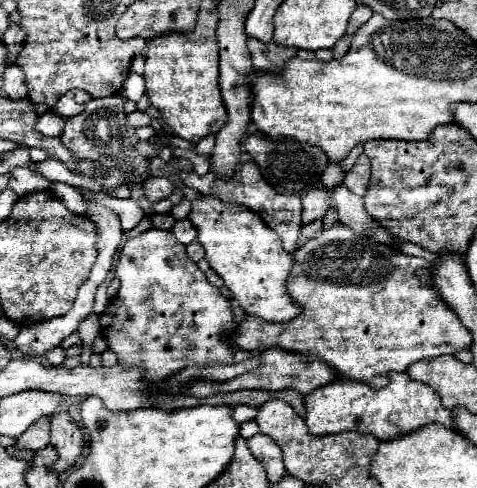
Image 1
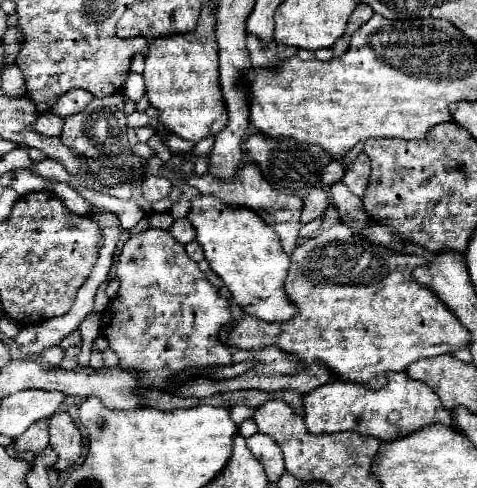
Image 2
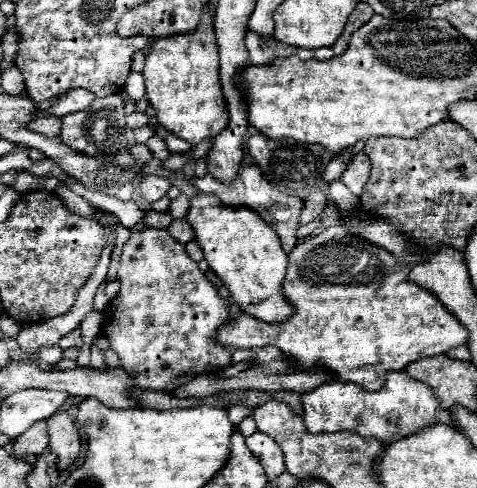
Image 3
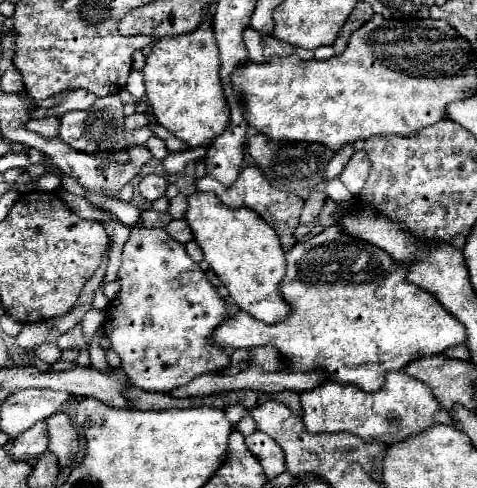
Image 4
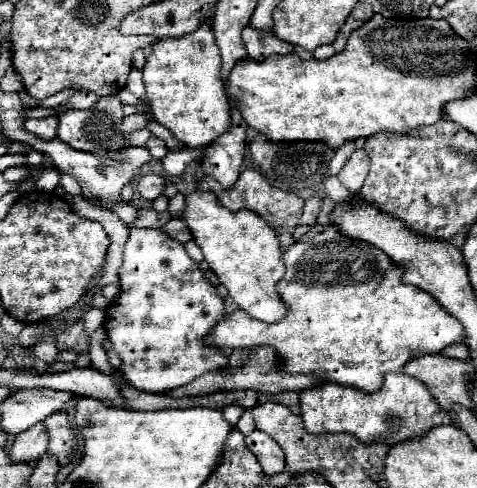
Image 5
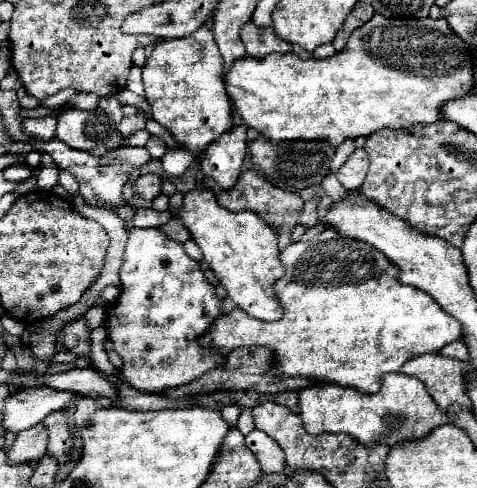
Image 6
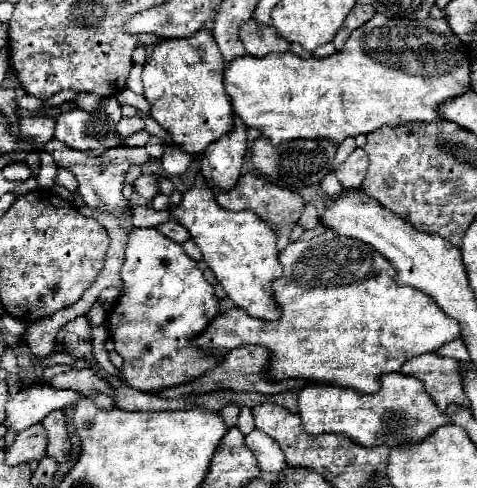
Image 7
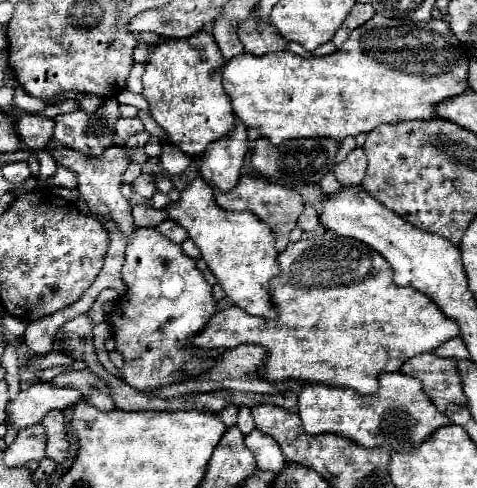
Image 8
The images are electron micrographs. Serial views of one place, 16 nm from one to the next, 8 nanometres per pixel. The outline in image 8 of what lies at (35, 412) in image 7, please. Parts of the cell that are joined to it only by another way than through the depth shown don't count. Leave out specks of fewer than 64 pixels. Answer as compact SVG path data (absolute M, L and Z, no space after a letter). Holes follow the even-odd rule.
M36 382L28 390L22 390L16 400L6 404L8 420L18 428L28 428L38 424L50 410L66 410L82 400L82 392L76 388L56 388L56 384Z

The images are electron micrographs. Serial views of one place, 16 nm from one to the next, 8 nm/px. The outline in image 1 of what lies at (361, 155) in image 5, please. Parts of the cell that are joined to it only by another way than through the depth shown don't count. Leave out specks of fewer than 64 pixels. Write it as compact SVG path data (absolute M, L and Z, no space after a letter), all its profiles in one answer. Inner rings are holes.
M360 154L356 164L352 166L352 170L346 172L344 186L354 194L364 196L364 192L368 188L368 180L370 180L370 160L366 154Z

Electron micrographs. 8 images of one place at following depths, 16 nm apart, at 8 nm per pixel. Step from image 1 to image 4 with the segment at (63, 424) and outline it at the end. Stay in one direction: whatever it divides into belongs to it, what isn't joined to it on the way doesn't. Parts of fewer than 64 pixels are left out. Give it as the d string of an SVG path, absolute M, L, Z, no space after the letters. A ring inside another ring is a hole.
M56 412L44 422L48 426L48 436L50 436L48 450L58 458L58 466L72 464L78 452L78 432L72 426L70 416L64 412Z

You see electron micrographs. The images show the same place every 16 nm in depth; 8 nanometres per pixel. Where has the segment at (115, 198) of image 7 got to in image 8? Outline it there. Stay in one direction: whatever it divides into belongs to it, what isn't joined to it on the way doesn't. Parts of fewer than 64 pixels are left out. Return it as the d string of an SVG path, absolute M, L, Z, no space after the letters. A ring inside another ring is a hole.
M52 140L52 142L46 146L46 150L58 160L58 164L62 164L62 166L70 168L72 172L76 172L80 196L88 202L90 212L92 212L94 216L98 216L98 220L106 220L106 218L108 218L108 220L114 220L114 222L116 222L116 230L122 232L122 236L124 236L126 242L128 242L130 236L132 236L132 232L136 230L136 226L134 226L134 222L132 222L132 206L130 206L130 202L120 194L120 186L122 186L120 176L122 176L122 172L126 170L126 166L128 166L130 160L134 160L134 162L144 162L144 160L148 160L146 152L144 152L142 148L140 148L140 150L134 150L134 152L126 152L126 150L122 150L122 148L118 148L118 150L116 150L116 148L106 148L100 158L88 158L86 154L74 152L74 150L70 150L70 148L64 148L64 146L58 144L56 140Z

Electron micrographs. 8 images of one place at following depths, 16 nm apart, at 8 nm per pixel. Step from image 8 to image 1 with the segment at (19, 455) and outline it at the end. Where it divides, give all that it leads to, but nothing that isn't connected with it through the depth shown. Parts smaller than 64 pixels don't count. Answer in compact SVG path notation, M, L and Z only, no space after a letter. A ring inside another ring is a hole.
M44 418L36 424L32 424L32 428L28 428L18 440L16 440L16 450L28 450L28 452L40 452L42 448L48 446L50 442L50 434L48 434L48 420Z

